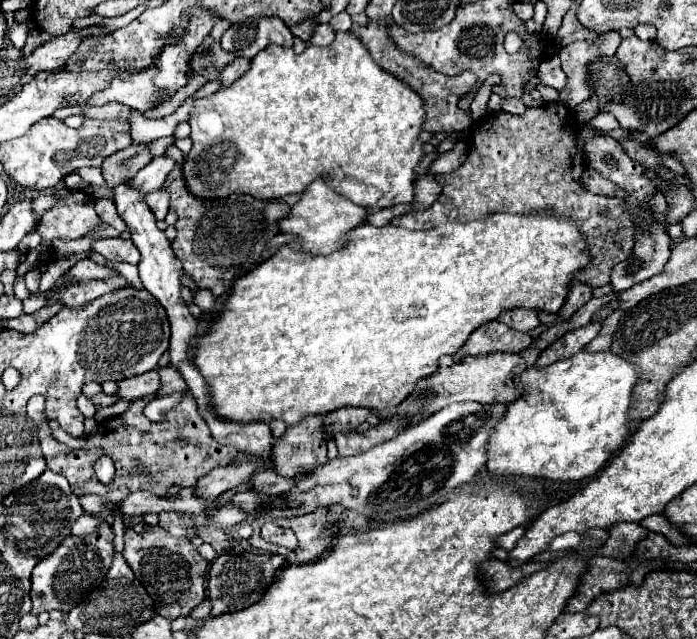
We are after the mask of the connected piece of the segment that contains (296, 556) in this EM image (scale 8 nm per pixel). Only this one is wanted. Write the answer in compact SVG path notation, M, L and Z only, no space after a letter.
M319 509L313 515L307 517L299 517L299 519L289 519L289 527L295 531L299 545L293 551L287 549L277 549L273 545L267 545L261 535L259 535L259 525L255 527L255 535L249 539L251 545L263 549L263 551L271 551L271 553L281 553L285 555L285 559L289 563L305 563L305 559L315 559L319 557L327 545L329 545L329 527L327 527L327 511Z

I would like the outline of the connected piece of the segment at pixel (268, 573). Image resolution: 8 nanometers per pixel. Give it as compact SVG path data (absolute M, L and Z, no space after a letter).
M223 553L219 555L211 569L209 569L209 599L211 599L211 615L223 615L223 613L235 613L241 611L253 603L257 603L267 587L273 583L277 569L283 565L281 555L255 555L255 553Z

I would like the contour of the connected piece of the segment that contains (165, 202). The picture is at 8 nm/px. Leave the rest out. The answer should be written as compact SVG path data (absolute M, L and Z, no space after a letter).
M153 191L153 193L145 195L145 203L153 211L157 221L161 221L169 211L169 195L165 191Z

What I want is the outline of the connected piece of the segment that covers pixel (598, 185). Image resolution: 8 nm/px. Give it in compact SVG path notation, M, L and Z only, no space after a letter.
M587 167L583 173L583 182L593 194L625 199L625 191L619 189L613 182L605 179L597 170Z

